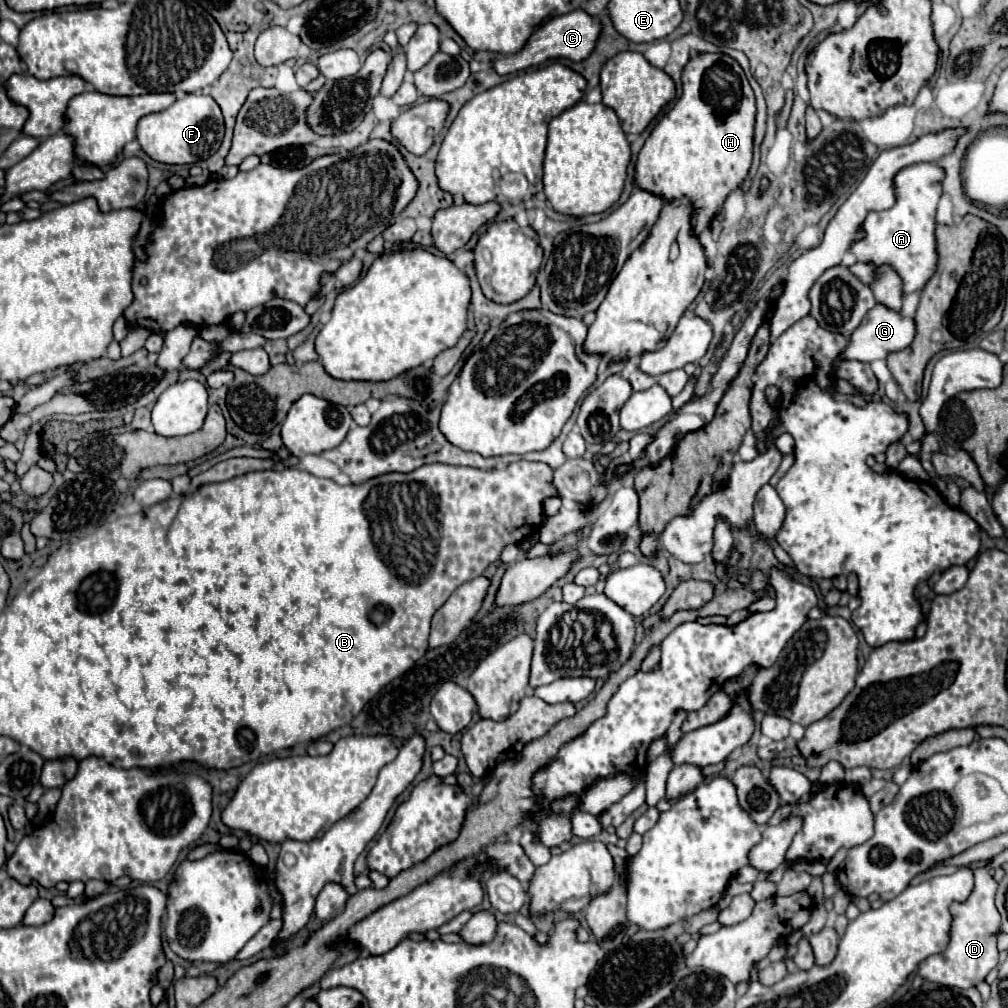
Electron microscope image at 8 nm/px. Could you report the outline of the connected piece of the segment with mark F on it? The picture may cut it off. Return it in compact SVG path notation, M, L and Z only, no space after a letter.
M188 93L160 113L150 113L138 121L138 141L144 153L168 165L194 165L212 157L224 137L224 117L210 95Z

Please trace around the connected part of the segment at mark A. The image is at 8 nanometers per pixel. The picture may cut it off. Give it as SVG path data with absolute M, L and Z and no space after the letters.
M916 163L906 169L902 169L896 179L896 195L898 201L892 209L870 213L864 221L866 239L856 241L852 245L852 253L856 255L856 265L852 265L852 273L856 273L864 283L872 285L874 265L890 265L894 267L902 281L904 281L904 293L912 293L918 287L924 287L926 281L932 277L936 267L936 241L934 241L934 229L936 229L936 207L942 197L942 181L946 177L946 171L936 163Z

